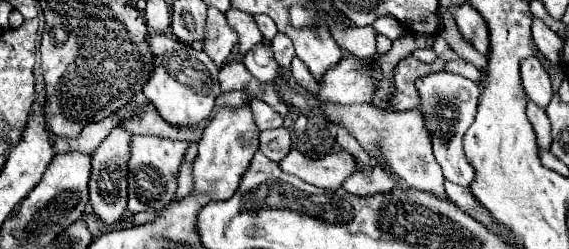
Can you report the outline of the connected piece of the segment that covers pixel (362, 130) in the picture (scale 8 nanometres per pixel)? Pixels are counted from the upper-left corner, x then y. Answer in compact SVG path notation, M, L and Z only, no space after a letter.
M279 73L277 79L273 81L273 85L277 87L277 95L281 95L281 101L287 103L291 109L295 109L297 113L317 113L323 119L327 119L329 123L335 123L343 129L349 131L349 135L353 135L359 145L373 157L379 161L387 161L391 165L391 169L407 181L409 187L437 195L441 199L445 199L445 177L443 171L439 167L439 163L433 157L431 151L431 139L429 133L425 131L425 121L421 111L413 109L413 111L403 111L403 113L393 113L393 111L379 111L377 107L369 105L369 103L355 103L355 105L333 105L327 101L317 101L317 99L309 99L307 95L299 93L297 89L293 89L293 85Z

